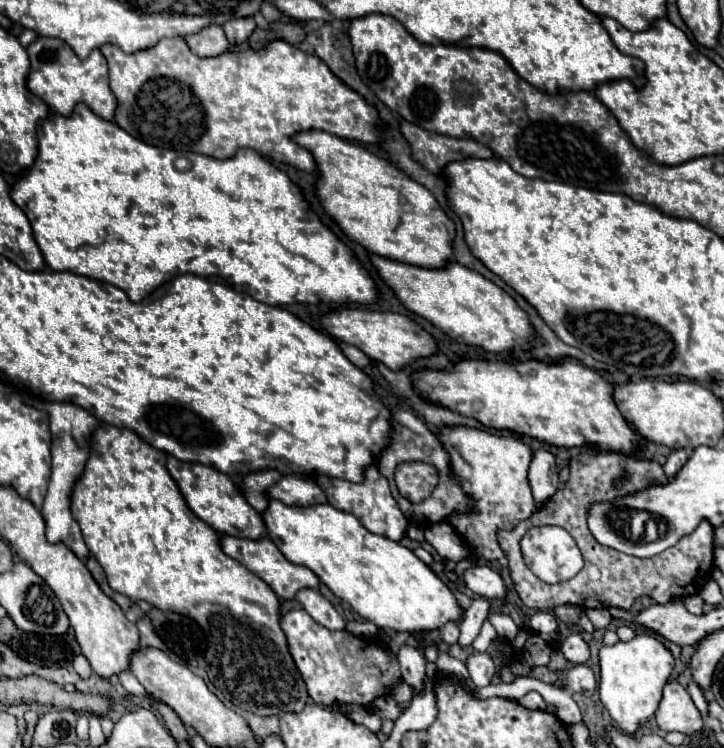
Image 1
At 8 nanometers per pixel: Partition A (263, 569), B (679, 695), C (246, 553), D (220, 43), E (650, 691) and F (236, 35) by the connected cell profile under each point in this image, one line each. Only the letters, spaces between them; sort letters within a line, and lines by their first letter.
A C
B
D
E
F

